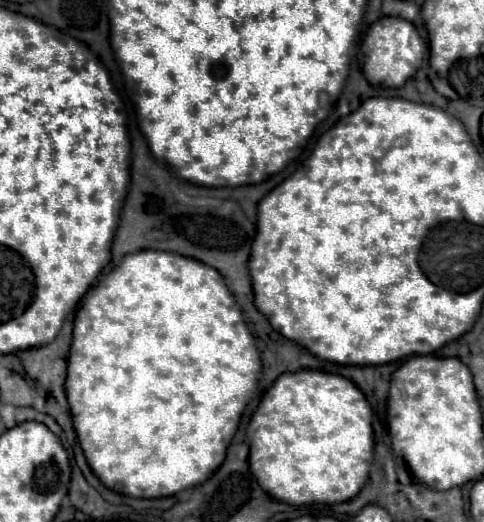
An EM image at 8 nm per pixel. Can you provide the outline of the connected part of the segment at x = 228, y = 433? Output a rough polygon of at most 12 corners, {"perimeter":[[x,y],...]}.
{"perimeter":[[126,255],[74,319],[88,465],[168,497],[256,391],[222,275]]}

